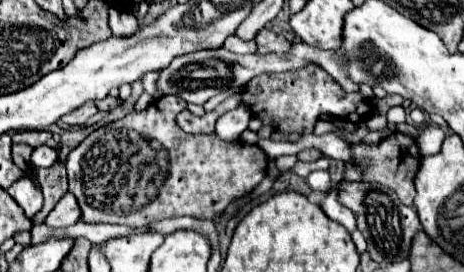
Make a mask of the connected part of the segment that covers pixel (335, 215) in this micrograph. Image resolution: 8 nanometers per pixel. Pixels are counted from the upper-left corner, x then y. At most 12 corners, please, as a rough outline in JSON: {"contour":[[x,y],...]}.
{"contour":[[338,187],[326,195],[320,207],[332,221],[356,231],[352,211],[338,201]]}

